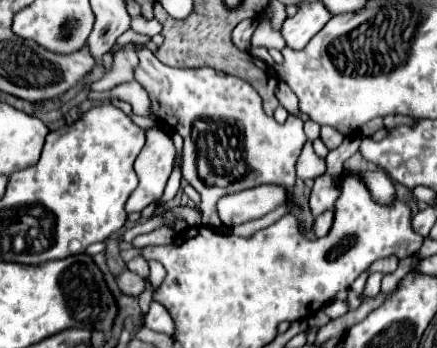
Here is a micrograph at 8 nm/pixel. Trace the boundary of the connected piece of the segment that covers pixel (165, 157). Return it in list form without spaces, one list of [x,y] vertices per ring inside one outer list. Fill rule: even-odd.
[[[149,127],[145,135],[147,143],[135,161],[135,173],[139,177],[139,185],[127,199],[125,205],[127,213],[143,211],[147,205],[161,199],[177,153],[169,133],[165,133],[163,129]]]

